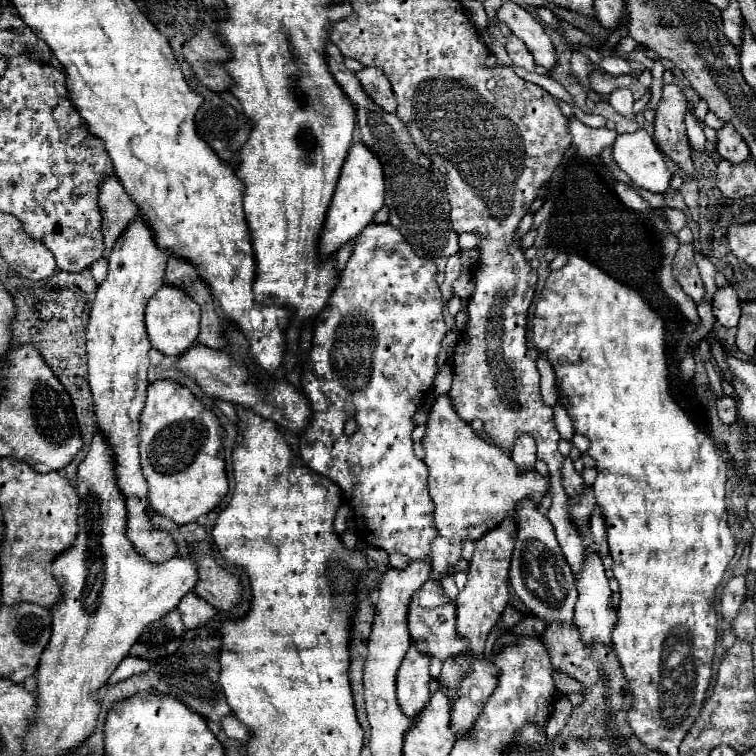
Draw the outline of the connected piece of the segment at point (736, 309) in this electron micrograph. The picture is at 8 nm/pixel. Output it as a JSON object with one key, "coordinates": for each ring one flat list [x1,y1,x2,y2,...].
{"coordinates":[[719,287,713,295,713,315,723,327,737,327,741,305,733,287]]}

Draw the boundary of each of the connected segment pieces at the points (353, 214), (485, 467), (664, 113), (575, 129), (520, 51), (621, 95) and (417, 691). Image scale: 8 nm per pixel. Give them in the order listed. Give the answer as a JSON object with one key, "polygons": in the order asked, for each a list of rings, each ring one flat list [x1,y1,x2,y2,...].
{"polygons":[[[353,143,343,163,343,169,335,187,335,195,325,215,325,225,321,229,321,237,319,237,321,257,335,255,345,243,357,237,361,229,373,221,373,215,383,207,383,201,385,201,383,193,385,193,385,181,383,181,381,163,363,143]],[[439,395,435,399,431,413,429,413,427,435,423,439,423,447,425,447,425,465,429,469,429,493,431,493,431,499,435,503,433,519,435,519,437,531,439,531,439,535,435,537,435,541,431,545,433,579,437,583,441,583,439,573,453,569,453,565,461,559,461,543,465,539,475,539,475,537,479,539,487,531,495,529,503,519,515,517,517,503,523,499,533,499,539,505,541,499,549,493,551,483,549,483,549,477,539,475,535,469,525,471,525,473,517,471,517,465,513,463,511,456,503,453,499,447,489,445,481,437,477,437,473,433,473,429,469,427,469,423,465,423,461,417,457,417,455,409,451,407,449,395]],[[665,85,663,97,655,113,655,145,673,163,677,163,687,175,693,175,693,161,689,151,689,139,683,123,687,111,687,99,677,85]],[[571,119,569,121,569,131,573,135,573,147,579,151,581,157,587,159,595,159,601,155,601,151,605,147,611,147,617,131,611,129,591,129,587,125,583,125,579,119]],[[509,35,509,37,507,37,505,47,507,47,507,53,509,53,509,57,513,59,513,63,515,63,515,65,525,67,527,71,533,71,533,69,535,69,533,55,529,53,529,49,525,47,525,43,523,43,521,39,517,39,515,35]],[[627,87,615,89,615,91,609,95,609,103,611,103,611,107,613,107,617,113,625,115,627,119,635,119,635,111,633,111,633,93,631,93]],[[413,643,397,671,397,701,401,711,413,721,417,713,427,705,431,693,429,693,429,657,421,655,417,651,417,645]]]}

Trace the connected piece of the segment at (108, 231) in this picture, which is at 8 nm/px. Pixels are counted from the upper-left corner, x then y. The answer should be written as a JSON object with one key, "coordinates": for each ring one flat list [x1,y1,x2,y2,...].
{"coordinates":[[107,177,99,193,99,209,103,215,103,237,105,237,105,259,109,257,113,245,127,229,127,225,137,217,139,209,133,199,125,193,117,177]]}

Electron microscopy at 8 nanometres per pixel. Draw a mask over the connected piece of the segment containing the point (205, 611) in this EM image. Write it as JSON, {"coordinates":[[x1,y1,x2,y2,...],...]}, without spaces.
{"coordinates":[[189,593,189,597,183,597,177,609,181,611,181,619,187,629,203,627,217,615,217,609,207,601,203,601,201,597,197,597,195,593]]}

